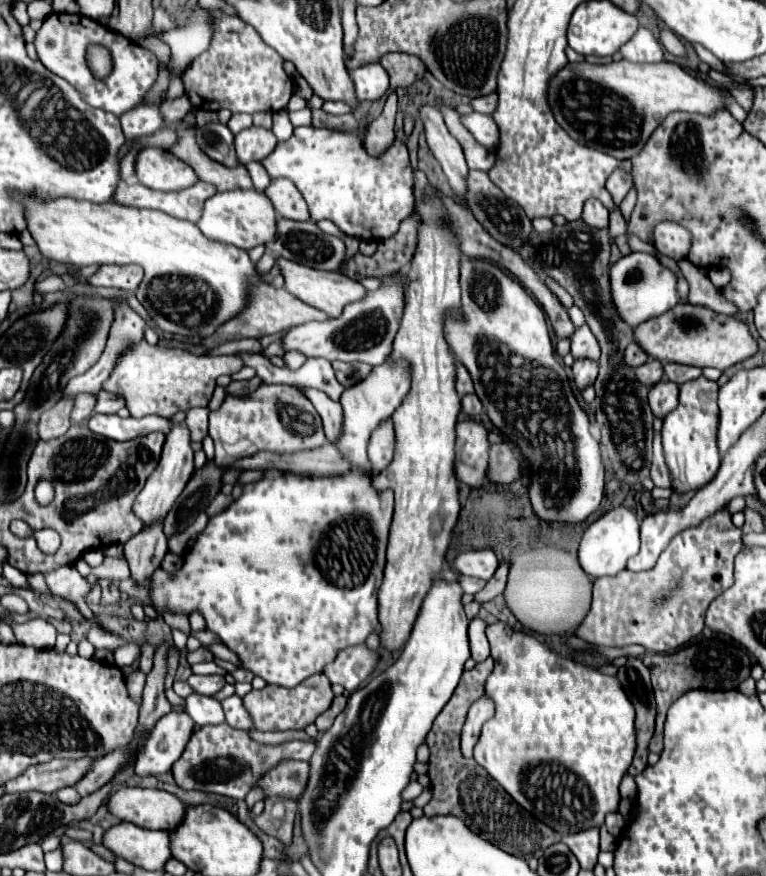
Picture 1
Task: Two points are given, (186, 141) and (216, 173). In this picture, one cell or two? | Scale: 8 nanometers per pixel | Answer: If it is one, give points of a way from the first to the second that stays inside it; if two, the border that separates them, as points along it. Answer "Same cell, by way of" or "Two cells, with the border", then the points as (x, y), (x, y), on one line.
Same cell, by way of (202, 162)

